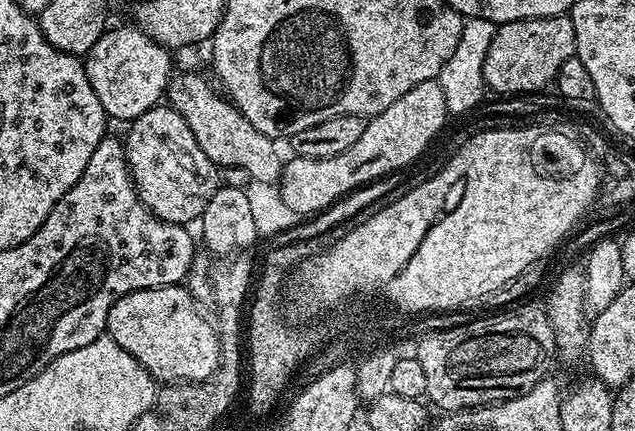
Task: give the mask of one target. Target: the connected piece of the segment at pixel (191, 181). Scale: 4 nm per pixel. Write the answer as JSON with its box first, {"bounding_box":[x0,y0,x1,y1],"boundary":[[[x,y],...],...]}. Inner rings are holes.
{"bounding_box":[124,105,220,225],"boundary":[[[159,105],[148,109],[148,113],[140,113],[130,124],[130,132],[124,135],[126,163],[130,167],[130,175],[134,178],[134,187],[138,190],[140,201],[156,217],[166,223],[190,225],[190,222],[201,220],[208,201],[212,201],[212,193],[220,186],[220,171],[214,162],[200,149],[196,137],[192,137],[192,129],[188,129],[188,121],[180,117],[173,107]]]}

